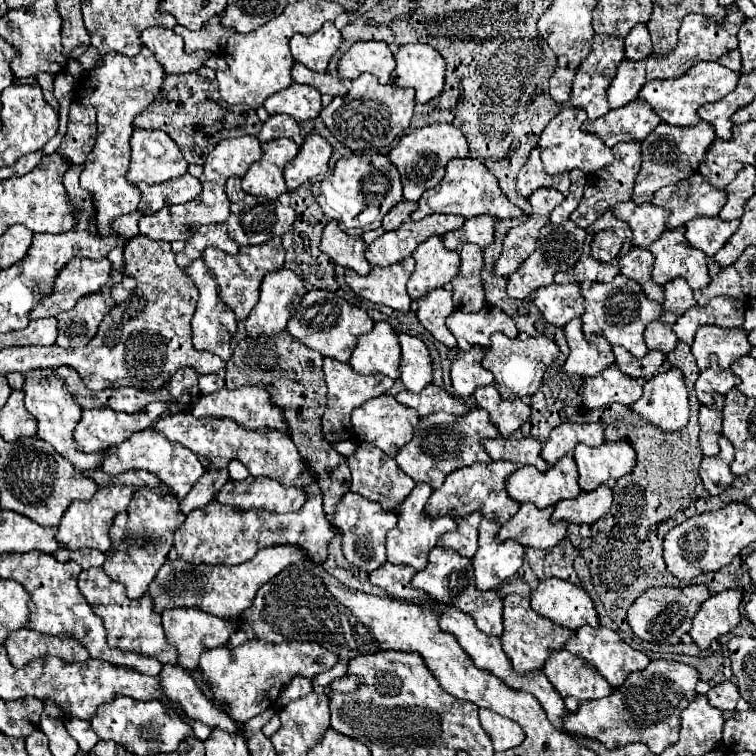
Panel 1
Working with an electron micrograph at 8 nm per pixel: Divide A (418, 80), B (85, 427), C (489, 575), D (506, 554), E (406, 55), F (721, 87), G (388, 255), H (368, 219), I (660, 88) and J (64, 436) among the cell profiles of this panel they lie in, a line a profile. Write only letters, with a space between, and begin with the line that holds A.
A E
B
C D
F I
G
H
J

